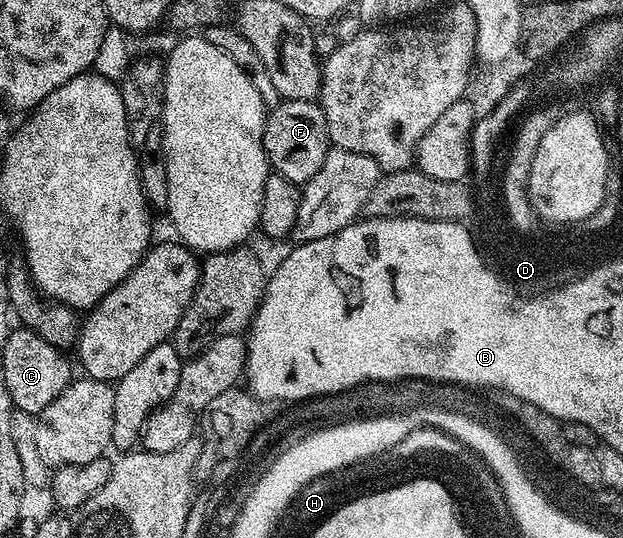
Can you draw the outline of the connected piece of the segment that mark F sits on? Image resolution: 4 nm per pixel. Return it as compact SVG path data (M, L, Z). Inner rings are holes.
M280 99L276 108L267 112L267 121L263 127L263 145L267 151L268 165L278 175L289 178L289 182L304 185L321 170L325 154L329 147L325 114L315 100Z

